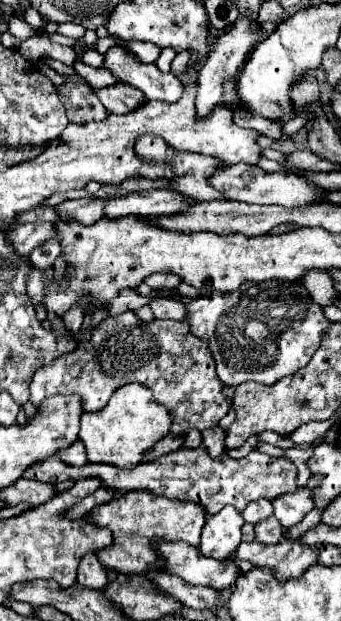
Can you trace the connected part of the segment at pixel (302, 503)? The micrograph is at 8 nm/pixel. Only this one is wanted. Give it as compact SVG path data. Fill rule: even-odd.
M300 488L300 492L294 492L288 496L278 496L272 504L274 504L274 516L286 528L292 528L294 524L298 524L314 508L312 494L308 492L308 488Z

